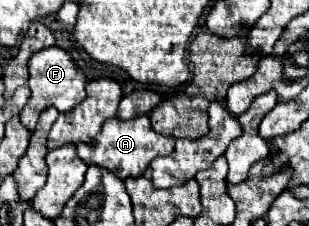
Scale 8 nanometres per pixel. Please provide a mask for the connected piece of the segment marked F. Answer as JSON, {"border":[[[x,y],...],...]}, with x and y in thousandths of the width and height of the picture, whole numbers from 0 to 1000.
{"border":[[[155,208],[155,217],[104,243],[104,261],[91,279],[91,314],[97,314],[91,385],[97,385],[104,420],[65,500],[65,535],[97,580],[110,580],[110,553],[149,473],[175,465],[194,500],[207,500],[207,491],[227,491],[233,473],[246,473],[278,420],[278,394],[272,394],[278,332],[252,305],[252,288],[227,252],[227,235],[207,226],[201,208]]]}

